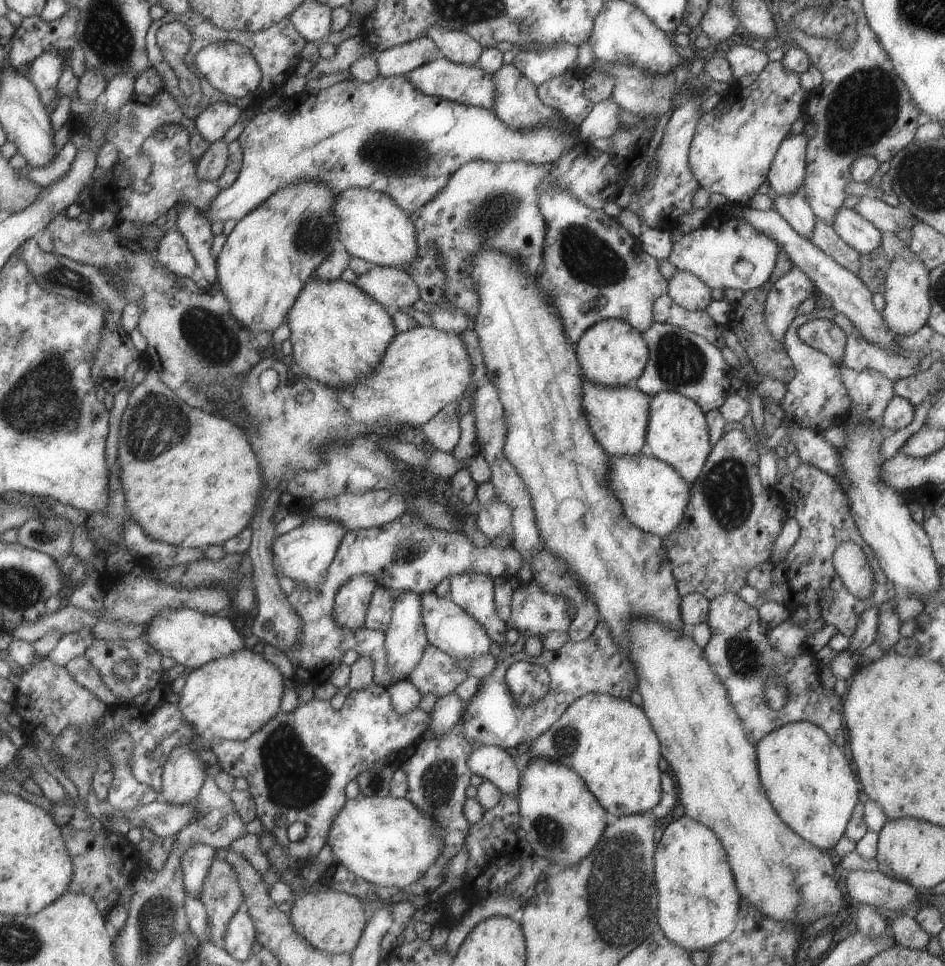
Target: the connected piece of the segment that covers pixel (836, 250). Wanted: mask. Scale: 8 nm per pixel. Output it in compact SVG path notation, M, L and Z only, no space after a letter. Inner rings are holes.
M816 219L808 239L813 246L832 258L839 266L856 274L860 254L839 238L833 226Z

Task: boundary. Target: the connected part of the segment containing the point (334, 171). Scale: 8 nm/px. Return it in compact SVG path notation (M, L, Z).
M377 75L370 83L348 78L321 90L285 97L284 105L276 110L262 109L253 115L236 139L243 156L237 178L229 188L220 189L209 208L200 213L211 223L230 218L241 220L280 188L311 180L327 185L334 193L349 187L370 188L390 196L401 210L415 212L446 185L446 180L462 164L472 160L494 163L522 160L534 165L554 163L577 144L585 142L579 138L577 128L578 125L571 124L561 114L543 124L516 129L506 125L489 109L423 94L403 75Z

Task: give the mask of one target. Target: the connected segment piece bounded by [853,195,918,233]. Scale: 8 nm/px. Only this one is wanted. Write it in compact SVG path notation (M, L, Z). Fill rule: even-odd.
M863 195L853 209L881 232L897 233L903 228L910 229L918 221L909 211L891 207L871 195Z

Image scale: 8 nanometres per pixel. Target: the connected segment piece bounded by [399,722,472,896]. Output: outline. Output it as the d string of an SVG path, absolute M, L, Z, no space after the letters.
M459 722L448 733L438 737L425 732L423 736L412 742L412 748L405 747L403 752L403 762L399 768L406 774L408 784L404 797L423 816L431 819L432 826L440 833L441 839L440 853L437 858L422 872L421 876L401 889L405 896L407 894L423 896L437 888L443 882L441 868L461 850L470 823L463 816L462 808L466 799L465 790L470 784L472 775L467 764L472 748L462 735L461 729L462 724Z

